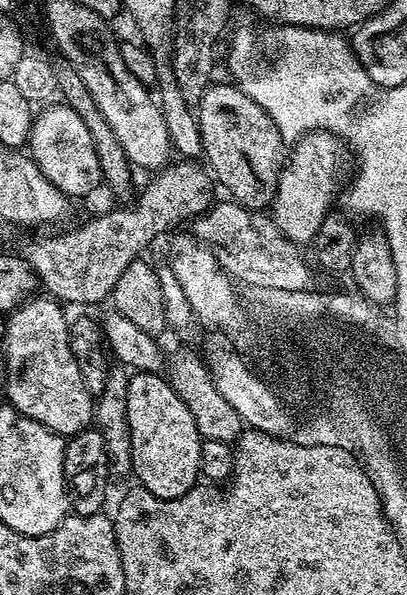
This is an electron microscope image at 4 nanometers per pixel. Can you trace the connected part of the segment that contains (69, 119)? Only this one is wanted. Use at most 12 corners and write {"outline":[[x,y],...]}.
{"outline":[[73,108],[34,115],[29,155],[72,199],[100,185],[93,139]]}

